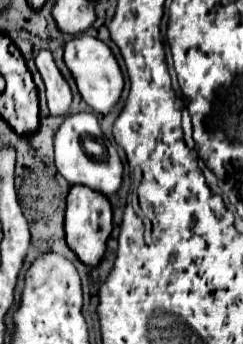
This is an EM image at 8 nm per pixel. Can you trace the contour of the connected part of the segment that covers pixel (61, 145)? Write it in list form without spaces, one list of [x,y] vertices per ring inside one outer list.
[[[76,113],[68,115],[54,137],[54,149],[56,149],[56,167],[58,173],[70,183],[70,185],[86,185],[100,193],[114,195],[122,187],[122,173],[124,165],[114,149],[110,149],[108,139],[104,137],[98,119],[94,113]]]

